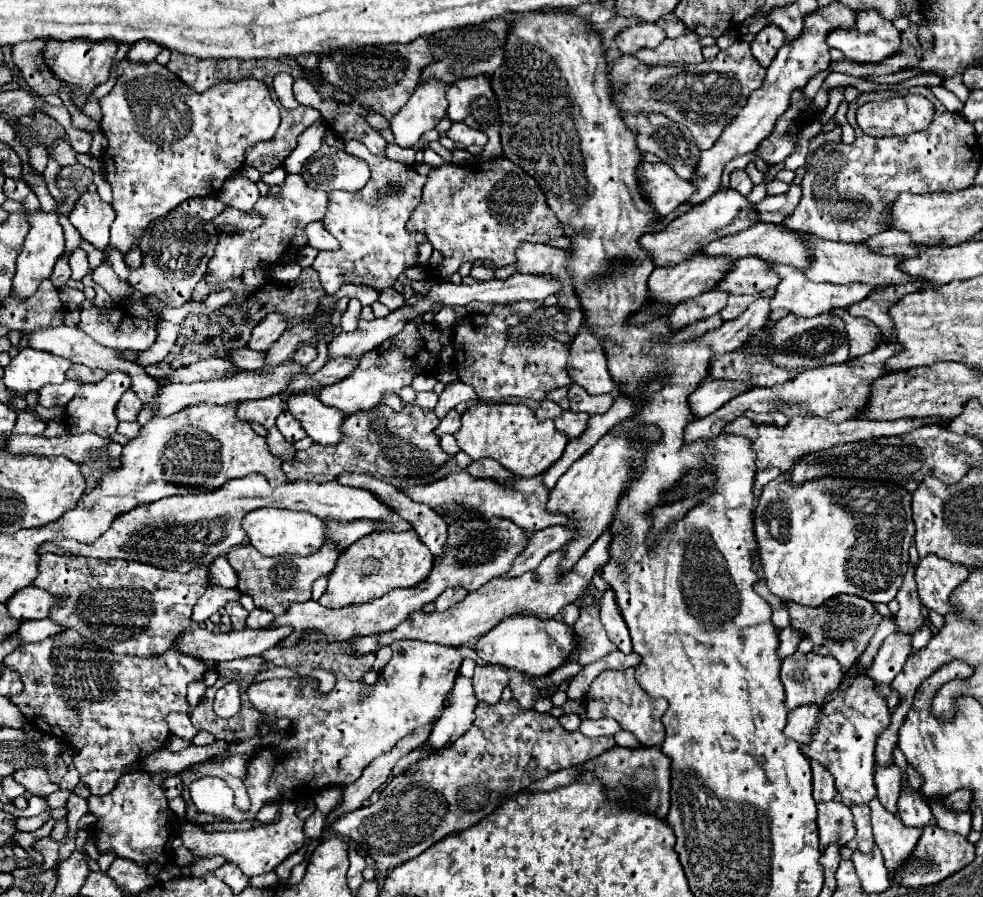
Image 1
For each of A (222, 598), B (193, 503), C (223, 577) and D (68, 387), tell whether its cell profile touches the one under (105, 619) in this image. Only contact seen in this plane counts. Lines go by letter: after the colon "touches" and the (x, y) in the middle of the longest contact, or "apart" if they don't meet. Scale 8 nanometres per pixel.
A: touches (198, 602)
B: touches (145, 563)
C: touches (209, 574)
D: apart

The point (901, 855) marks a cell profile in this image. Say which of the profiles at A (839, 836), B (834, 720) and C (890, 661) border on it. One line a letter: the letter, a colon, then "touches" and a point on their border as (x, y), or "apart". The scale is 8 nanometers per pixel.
A: apart
B: touches (870, 820)
C: apart

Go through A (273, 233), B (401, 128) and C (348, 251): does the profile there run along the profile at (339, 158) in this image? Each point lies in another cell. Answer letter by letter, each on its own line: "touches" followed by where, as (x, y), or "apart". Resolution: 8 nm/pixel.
A: touches (311, 187)
B: apart
C: touches (364, 183)

